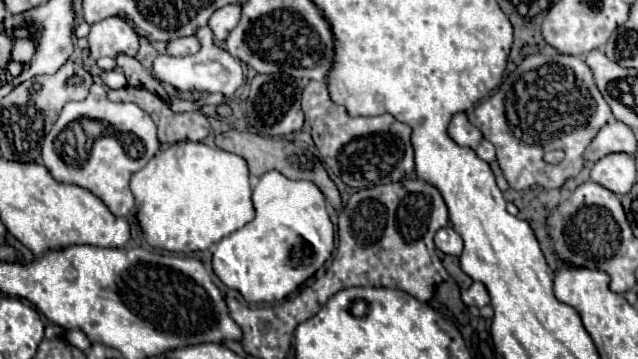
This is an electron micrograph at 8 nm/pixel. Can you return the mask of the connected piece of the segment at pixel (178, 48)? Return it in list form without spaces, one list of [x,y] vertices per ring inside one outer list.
[[[191,35],[191,37],[181,37],[181,39],[175,39],[175,41],[169,41],[167,53],[173,55],[173,57],[185,57],[189,53],[197,53],[199,47],[201,47],[201,43],[197,41],[195,35]]]

